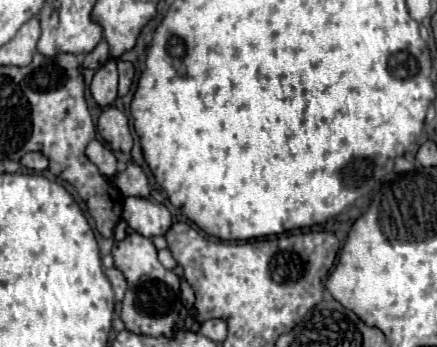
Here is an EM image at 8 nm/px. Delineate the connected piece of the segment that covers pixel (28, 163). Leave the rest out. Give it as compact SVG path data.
M30 152L30 154L26 154L20 162L22 162L26 168L36 170L36 172L44 172L44 170L48 168L48 158L46 158L44 154L40 154L40 152Z

